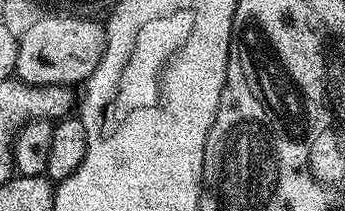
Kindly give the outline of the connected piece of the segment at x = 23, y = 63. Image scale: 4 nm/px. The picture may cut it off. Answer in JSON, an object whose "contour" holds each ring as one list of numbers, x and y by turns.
{"contour":[[89,16,39,23,19,37,16,77,32,86,76,87,95,72,105,55,105,26]]}

